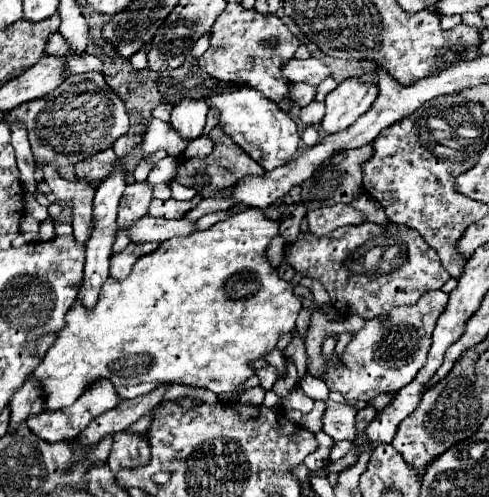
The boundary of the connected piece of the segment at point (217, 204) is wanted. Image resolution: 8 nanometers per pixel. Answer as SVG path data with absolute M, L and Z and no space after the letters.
M227 197L227 199L203 199L203 201L197 205L197 209L193 209L193 211L189 211L189 213L185 215L185 219L197 221L197 219L203 217L203 215L217 213L217 211L227 211L227 209L231 209L231 207L235 207L235 205L237 205L237 201L231 201L229 197Z

